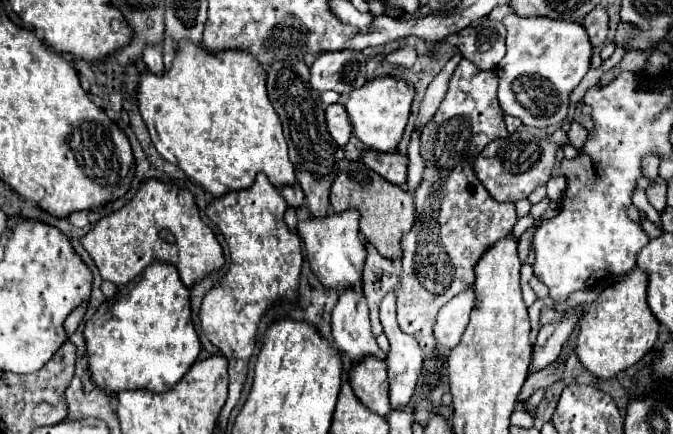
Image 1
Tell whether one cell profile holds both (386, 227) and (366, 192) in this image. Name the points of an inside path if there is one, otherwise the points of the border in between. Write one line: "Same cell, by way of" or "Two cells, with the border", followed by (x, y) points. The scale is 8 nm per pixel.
Same cell, by way of (385, 205)

